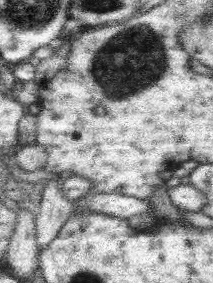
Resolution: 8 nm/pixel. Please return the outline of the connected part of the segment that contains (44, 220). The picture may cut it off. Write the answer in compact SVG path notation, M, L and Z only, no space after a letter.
M57 178L48 180L42 191L41 201L39 202L38 212L35 214L35 237L39 249L46 248L57 236L62 225L73 215L75 206L69 200L64 198L60 193L60 182L62 179Z

